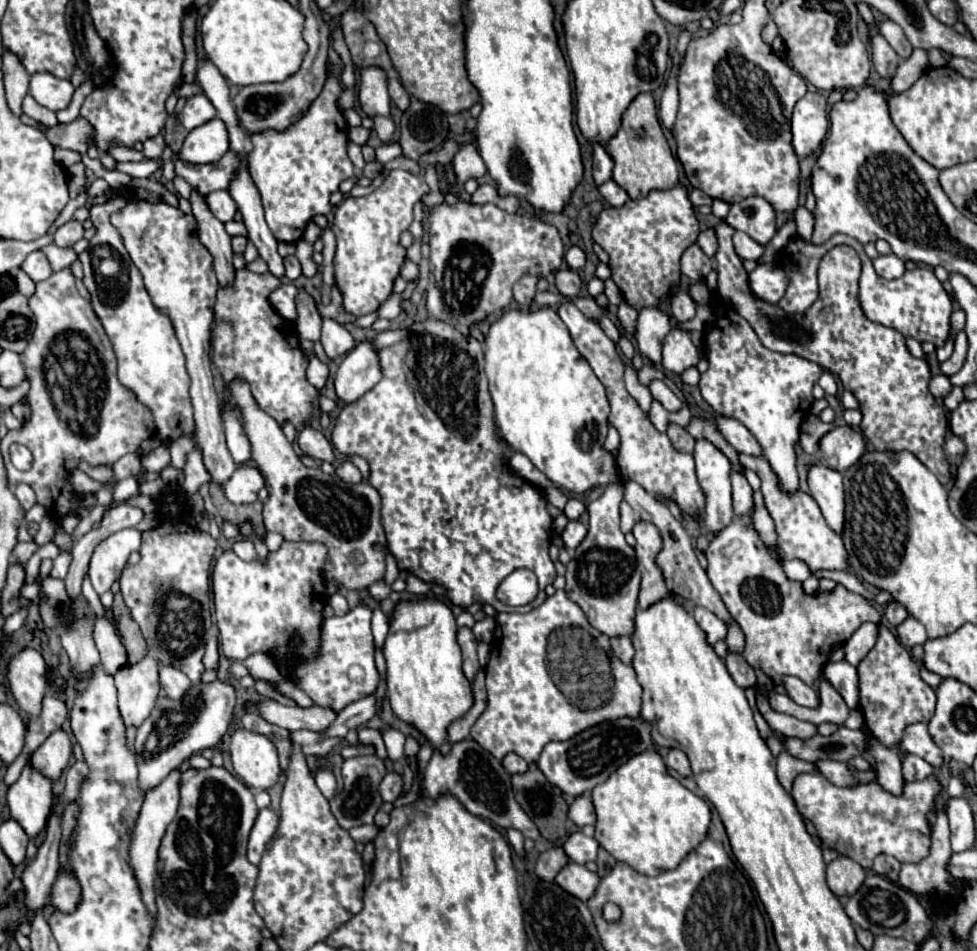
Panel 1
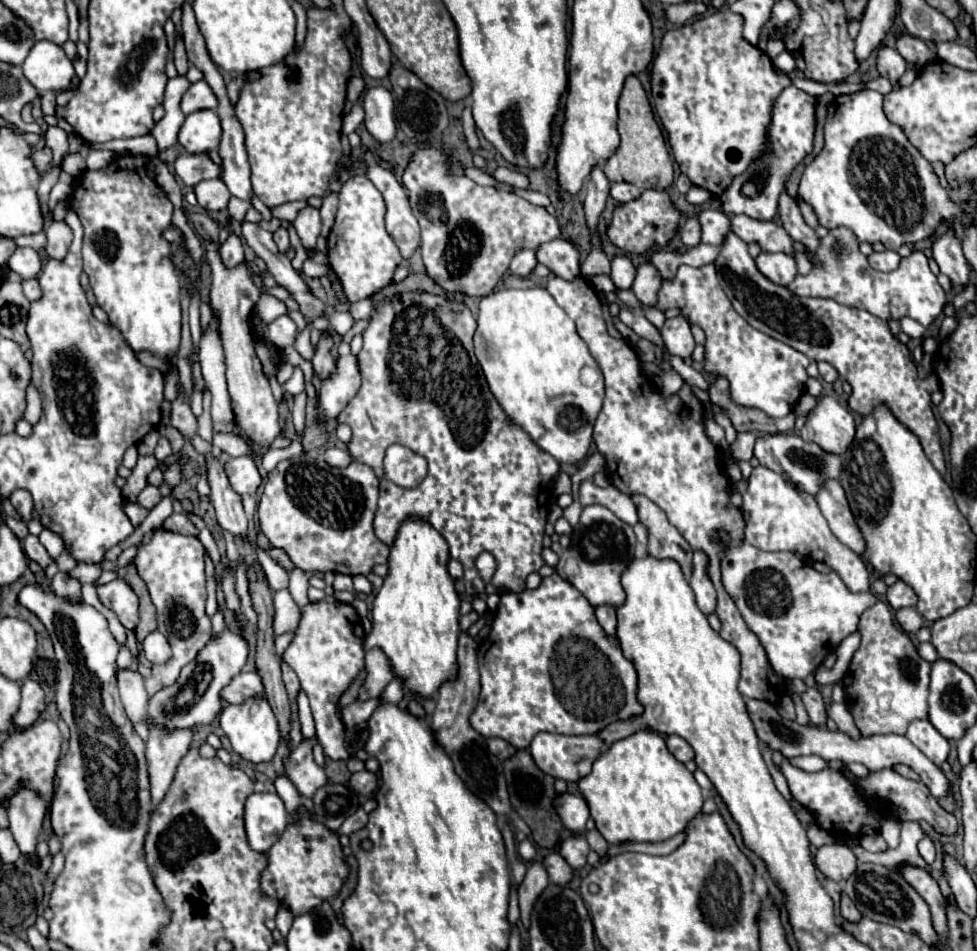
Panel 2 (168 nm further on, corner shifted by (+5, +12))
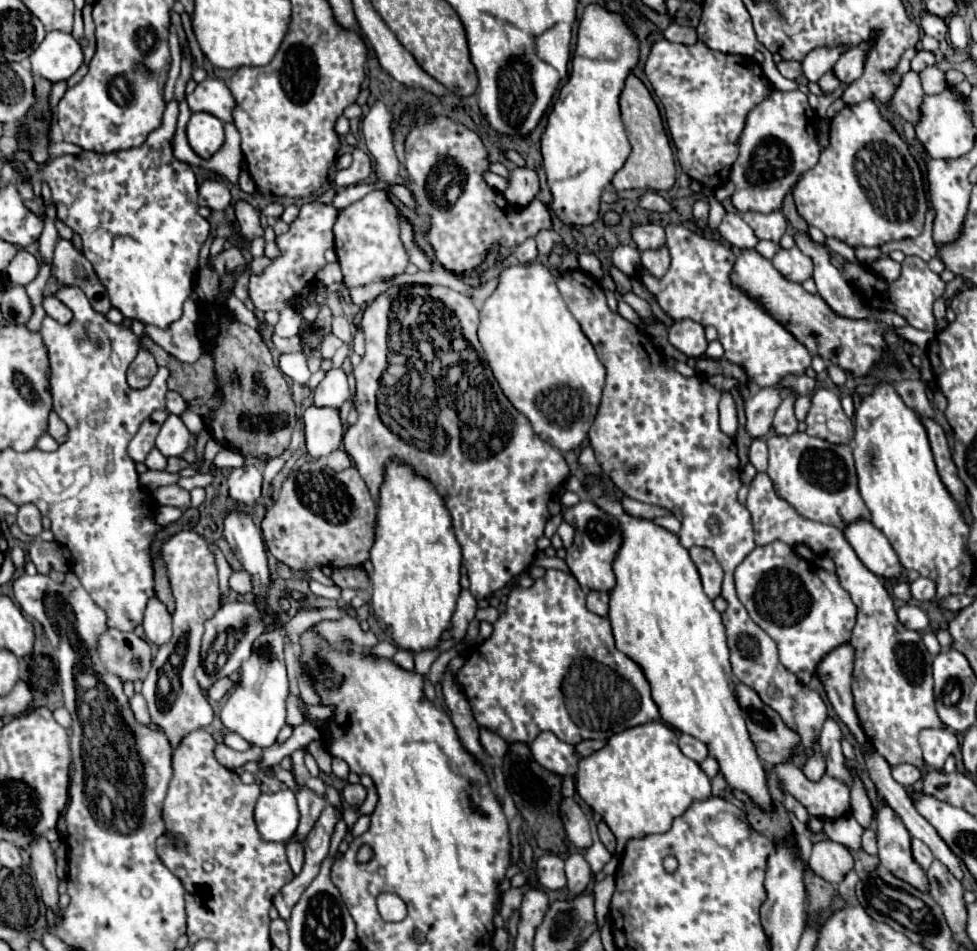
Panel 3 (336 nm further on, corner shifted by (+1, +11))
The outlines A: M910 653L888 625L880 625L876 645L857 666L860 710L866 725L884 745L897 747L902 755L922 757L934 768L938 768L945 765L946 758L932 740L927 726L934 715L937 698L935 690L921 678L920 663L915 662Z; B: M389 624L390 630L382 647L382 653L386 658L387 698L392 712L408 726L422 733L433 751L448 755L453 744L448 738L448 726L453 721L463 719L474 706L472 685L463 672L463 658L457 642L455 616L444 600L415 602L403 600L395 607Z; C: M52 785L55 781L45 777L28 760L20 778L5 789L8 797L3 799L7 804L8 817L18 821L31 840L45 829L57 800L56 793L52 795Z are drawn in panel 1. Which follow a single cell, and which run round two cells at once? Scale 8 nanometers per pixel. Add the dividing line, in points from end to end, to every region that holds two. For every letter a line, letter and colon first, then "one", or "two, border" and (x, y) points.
A: two, border (927, 723), (911, 722), (902, 731), (897, 746)
B: one
C: one

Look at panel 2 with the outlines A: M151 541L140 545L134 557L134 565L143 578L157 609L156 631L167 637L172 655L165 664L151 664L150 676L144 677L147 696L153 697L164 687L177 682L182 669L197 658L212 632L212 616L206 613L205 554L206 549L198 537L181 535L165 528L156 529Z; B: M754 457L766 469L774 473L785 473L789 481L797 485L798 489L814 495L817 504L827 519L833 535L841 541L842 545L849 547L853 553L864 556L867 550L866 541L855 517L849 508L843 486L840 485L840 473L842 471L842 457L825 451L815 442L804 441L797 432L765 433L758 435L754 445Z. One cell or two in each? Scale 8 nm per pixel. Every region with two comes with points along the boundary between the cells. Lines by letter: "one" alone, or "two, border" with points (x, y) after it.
A: one
B: two, border (839, 480), (829, 480), (816, 493), (816, 496)

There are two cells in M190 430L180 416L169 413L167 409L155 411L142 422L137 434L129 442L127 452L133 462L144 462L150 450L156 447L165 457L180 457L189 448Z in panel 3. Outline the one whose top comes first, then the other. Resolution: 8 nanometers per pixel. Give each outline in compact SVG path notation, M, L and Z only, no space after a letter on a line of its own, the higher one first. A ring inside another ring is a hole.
M167 409L155 411L149 418L146 418L146 420L142 422L137 434L135 434L127 447L129 458L131 458L133 462L144 462L150 450L156 447L156 437L158 432L160 432L163 422L168 418L168 414L169 411Z
M168 414L156 437L156 448L165 457L180 457L189 448L190 430L183 419L175 414Z

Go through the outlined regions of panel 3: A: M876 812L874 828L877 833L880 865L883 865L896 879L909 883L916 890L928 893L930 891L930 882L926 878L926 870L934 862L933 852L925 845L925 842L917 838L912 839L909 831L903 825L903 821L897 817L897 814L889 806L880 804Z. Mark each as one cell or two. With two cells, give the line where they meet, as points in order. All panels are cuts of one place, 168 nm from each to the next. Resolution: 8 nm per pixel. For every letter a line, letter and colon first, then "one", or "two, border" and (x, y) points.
A: two, border (912, 839), (910, 842), (912, 857), (925, 870)

